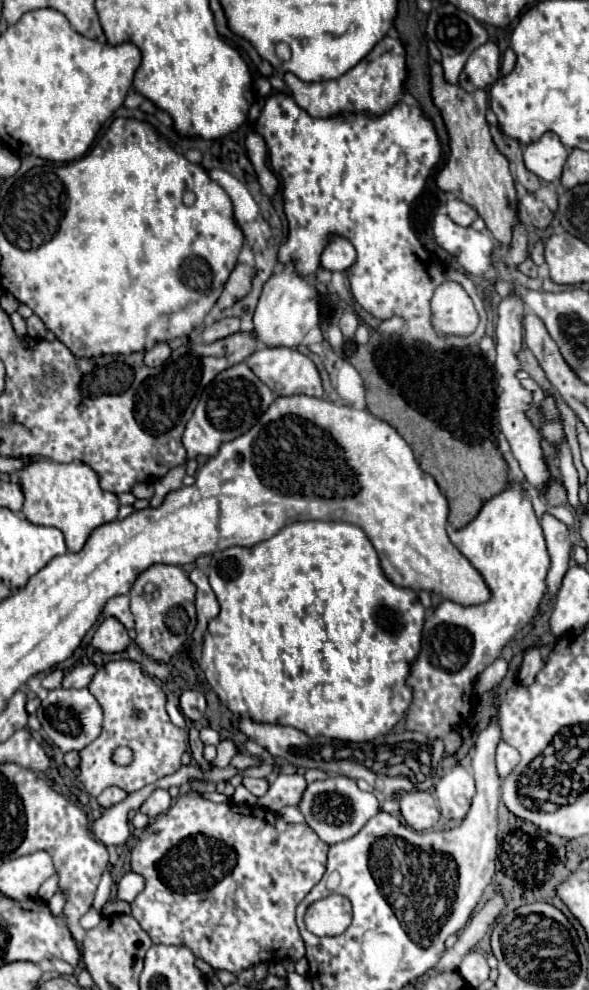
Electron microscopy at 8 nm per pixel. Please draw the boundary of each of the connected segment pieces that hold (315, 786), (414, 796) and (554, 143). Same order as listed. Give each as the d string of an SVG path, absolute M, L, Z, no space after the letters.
M329 776L325 780L317 780L317 782L307 784L297 808L305 816L305 824L327 846L333 846L337 842L353 838L367 824L367 820L379 812L379 802L373 794L359 790L355 780L351 780L347 776Z
M407 792L401 796L401 814L415 830L429 830L439 822L439 806L431 792Z
M547 132L541 140L525 146L525 152L523 152L527 170L545 182L553 182L561 176L561 168L567 156L569 152L561 144L559 136L553 132Z

